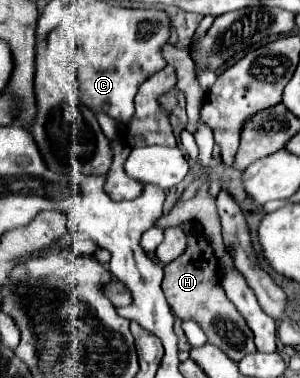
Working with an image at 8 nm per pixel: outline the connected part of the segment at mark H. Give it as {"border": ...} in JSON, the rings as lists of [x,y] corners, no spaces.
{"border":[[[192,221],[184,223],[184,231],[188,237],[186,253],[180,255],[168,267],[164,267],[162,291],[168,299],[168,305],[180,321],[194,319],[206,333],[208,343],[220,347],[230,359],[240,361],[246,353],[256,351],[252,329],[248,327],[244,317],[238,313],[238,309],[230,303],[230,299],[226,297],[218,281],[218,259],[214,255],[214,249],[210,247],[210,241],[204,237],[204,231],[192,225]]]}

